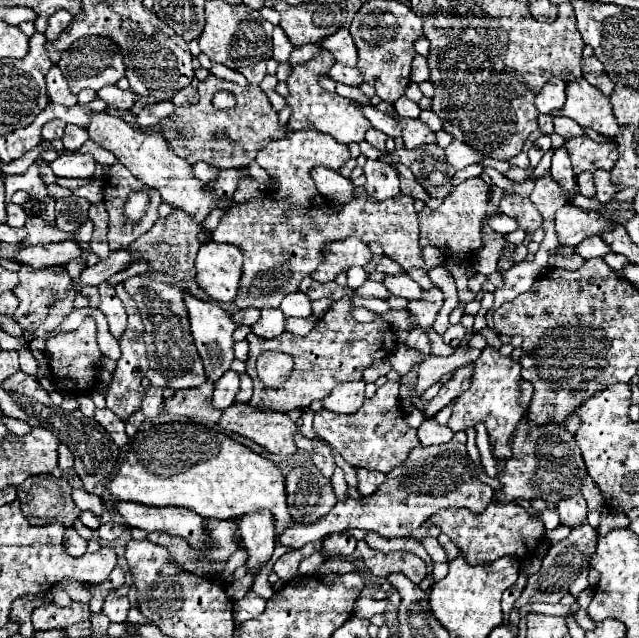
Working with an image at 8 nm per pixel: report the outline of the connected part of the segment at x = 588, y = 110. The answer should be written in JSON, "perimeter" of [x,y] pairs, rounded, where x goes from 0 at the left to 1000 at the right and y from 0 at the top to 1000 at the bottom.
{"perimeter":[[[914,122],[889,129],[889,154],[879,172],[867,172],[864,182],[889,182],[914,201],[926,201],[945,213],[964,216],[970,197],[958,176],[955,154],[948,154],[936,138],[920,132]]]}

